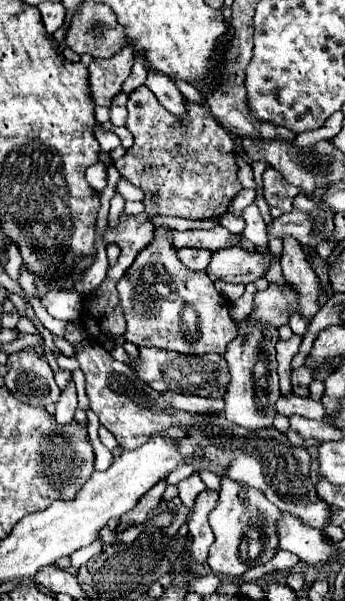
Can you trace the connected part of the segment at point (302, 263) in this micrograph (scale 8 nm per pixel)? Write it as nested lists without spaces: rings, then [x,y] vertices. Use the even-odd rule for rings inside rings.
[[[288,235],[282,239],[282,243],[284,243],[284,251],[282,251],[284,279],[290,281],[290,285],[294,285],[294,289],[298,289],[300,297],[304,297],[302,317],[310,319],[318,313],[318,305],[314,305],[314,297],[318,295],[318,285],[320,285],[318,277],[310,269],[304,249],[296,237]]]

